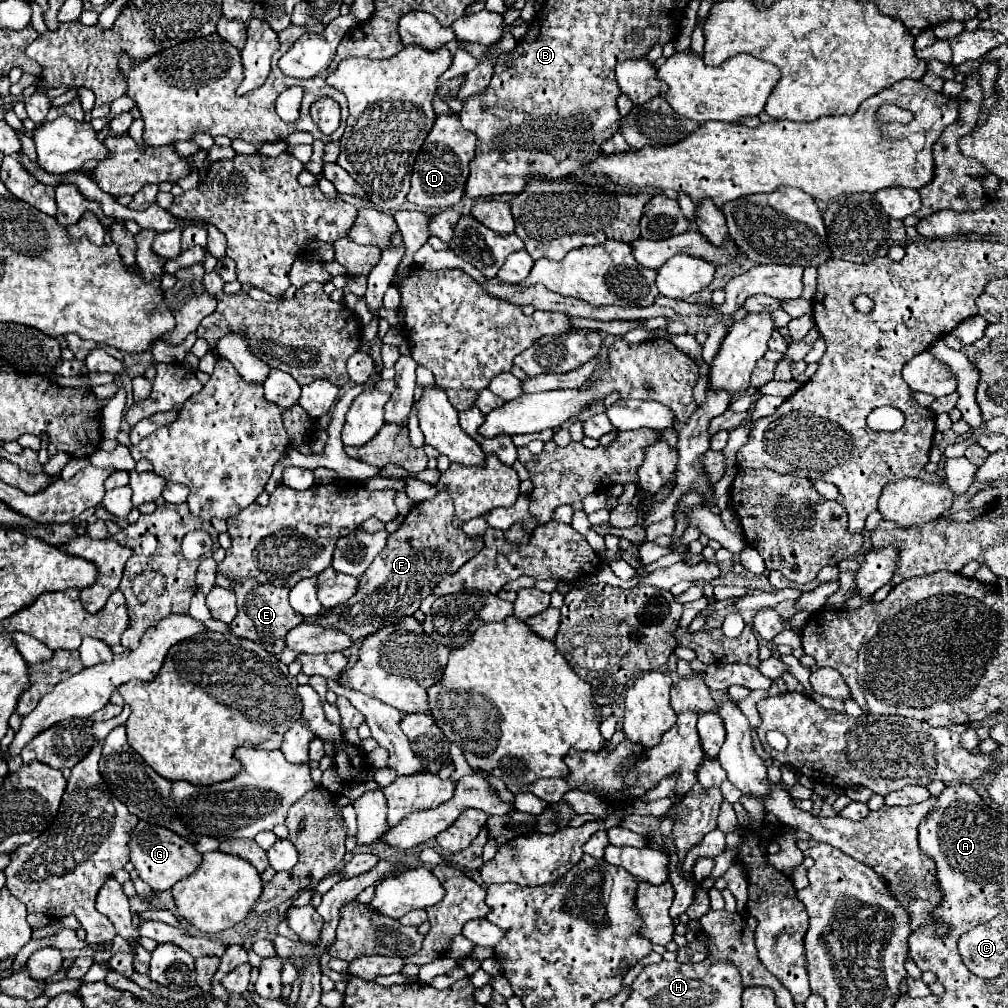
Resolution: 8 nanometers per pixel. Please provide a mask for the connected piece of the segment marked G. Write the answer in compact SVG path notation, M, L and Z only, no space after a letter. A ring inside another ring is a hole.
M139 821L137 829L131 835L131 863L135 865L139 877L151 885L153 891L167 891L171 889L177 881L185 879L197 867L201 865L201 853L195 849L193 843L187 843L183 837L175 835L173 831L157 825L149 825L145 821Z

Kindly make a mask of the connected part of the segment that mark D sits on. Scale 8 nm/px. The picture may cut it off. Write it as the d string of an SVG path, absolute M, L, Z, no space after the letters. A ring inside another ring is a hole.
M439 115L433 125L433 131L429 133L427 141L423 143L415 159L407 201L423 209L447 209L457 205L465 195L469 163L475 157L475 143L477 143L477 135L463 129L457 115Z

